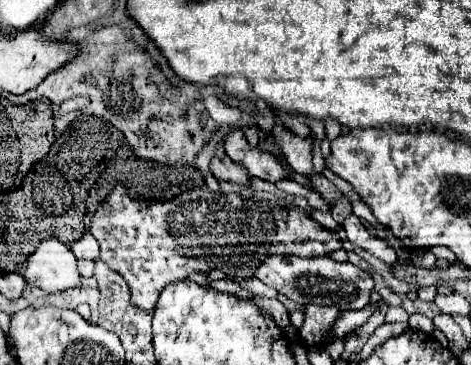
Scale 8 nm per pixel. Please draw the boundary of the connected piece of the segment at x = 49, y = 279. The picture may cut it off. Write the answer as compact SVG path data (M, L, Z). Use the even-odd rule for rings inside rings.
M44 239L40 247L26 255L26 261L18 269L26 275L30 285L36 285L48 293L66 291L80 283L80 273L76 269L76 257L58 239Z

